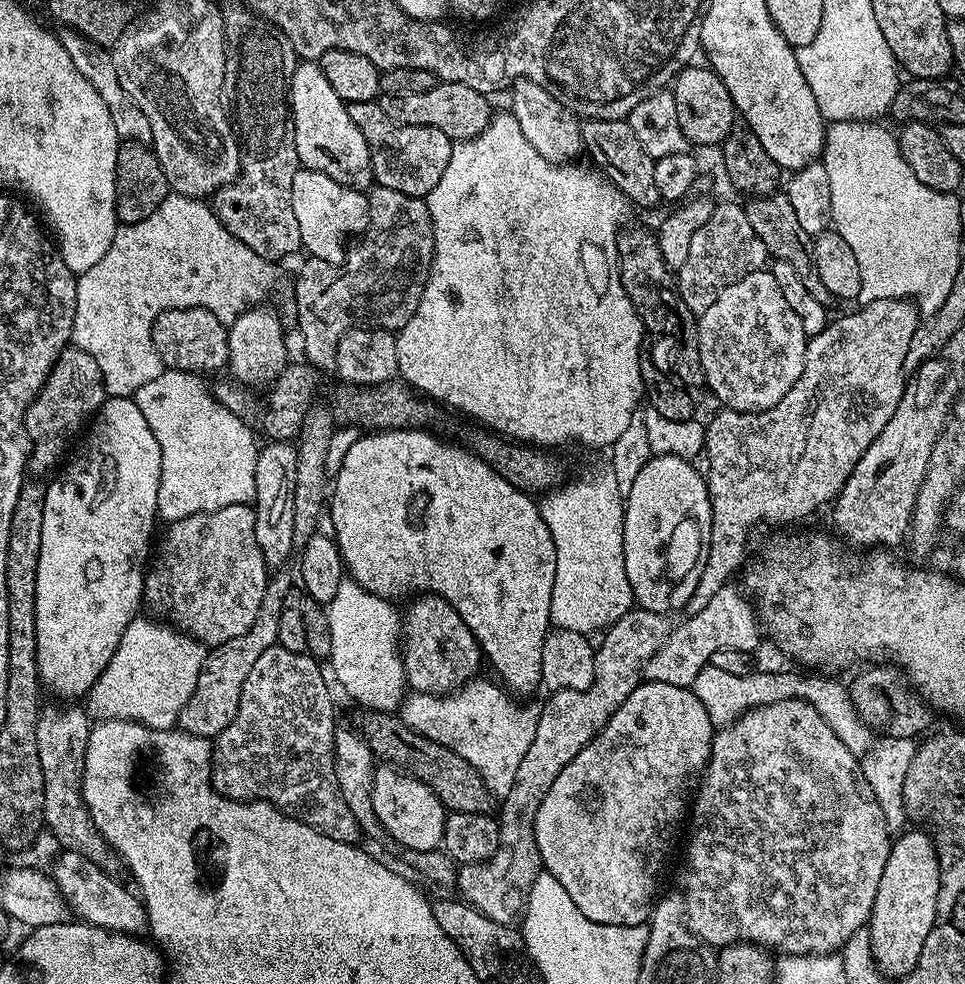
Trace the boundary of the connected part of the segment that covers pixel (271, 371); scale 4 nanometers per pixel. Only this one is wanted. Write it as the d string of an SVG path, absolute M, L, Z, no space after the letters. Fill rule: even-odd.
M249 306L228 329L228 355L227 371L231 379L245 385L256 384L271 385L280 379L280 371L288 367L288 344L284 341L284 324L280 316L268 306Z

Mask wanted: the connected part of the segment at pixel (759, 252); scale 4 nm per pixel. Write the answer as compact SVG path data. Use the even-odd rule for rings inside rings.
M739 203L715 205L709 221L690 238L686 262L682 262L678 270L676 286L682 294L682 302L686 302L692 312L702 313L725 286L746 278L746 274L761 271L769 260L768 248L762 238L754 234L754 226L750 225L743 207Z

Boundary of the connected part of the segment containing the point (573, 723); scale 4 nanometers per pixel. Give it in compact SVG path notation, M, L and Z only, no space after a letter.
M639 606L633 607L618 622L603 633L604 641L595 649L596 661L594 662L594 682L584 692L578 690L566 690L561 688L551 693L545 704L540 708L540 717L537 722L537 734L530 745L522 762L518 763L517 774L514 776L514 784L510 792L504 796L498 808L500 821L500 841L498 850L487 862L482 864L465 864L458 872L459 895L472 907L477 908L486 918L490 918L499 924L511 925L512 919L519 917L524 912L530 898L530 890L534 886L534 878L542 871L540 863L540 851L534 834L534 824L538 814L538 806L542 798L554 786L554 778L562 774L562 770L568 764L575 761L576 756L589 742L595 738L601 730L610 722L612 715L630 698L632 691L641 684L641 676L644 668L654 658L654 654L664 645L666 638L672 633L673 625L668 624L669 617L662 612L651 612Z

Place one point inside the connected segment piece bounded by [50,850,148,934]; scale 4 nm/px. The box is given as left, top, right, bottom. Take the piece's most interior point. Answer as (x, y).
(95, 895)

